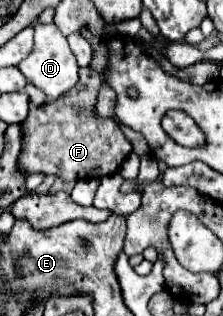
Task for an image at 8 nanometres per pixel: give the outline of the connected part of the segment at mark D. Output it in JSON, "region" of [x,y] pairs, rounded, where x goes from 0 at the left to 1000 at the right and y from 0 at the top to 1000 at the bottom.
{"region":[[[161,73],[152,85],[152,161],[81,206],[108,244],[188,282],[215,313],[260,313],[278,294],[314,288],[350,263],[350,199],[305,149],[296,117],[242,73]]]}

